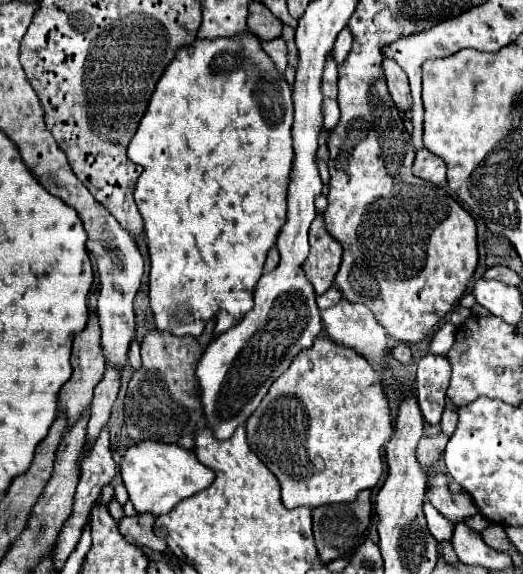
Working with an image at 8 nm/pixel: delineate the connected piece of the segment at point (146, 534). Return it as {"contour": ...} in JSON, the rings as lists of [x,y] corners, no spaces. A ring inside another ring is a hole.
{"contour":[[[137,514],[137,516],[125,516],[119,520],[119,532],[133,544],[151,548],[155,552],[165,552],[167,544],[153,534],[153,514]]]}

